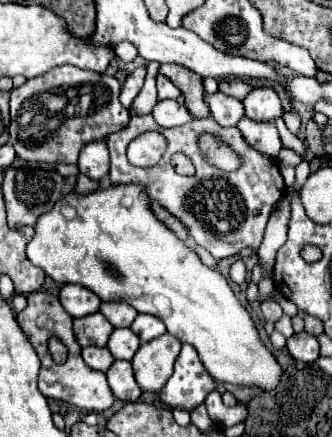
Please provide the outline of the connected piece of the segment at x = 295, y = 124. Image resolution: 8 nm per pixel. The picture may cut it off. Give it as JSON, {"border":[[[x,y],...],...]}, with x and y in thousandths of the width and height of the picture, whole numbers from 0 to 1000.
{"border":[[[889,254],[858,256],[852,261],[852,275],[873,300],[880,304],[898,304],[898,295],[904,295],[910,275],[898,259]]]}

